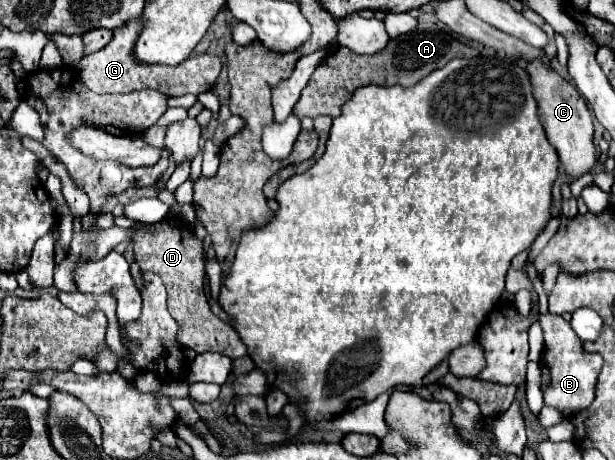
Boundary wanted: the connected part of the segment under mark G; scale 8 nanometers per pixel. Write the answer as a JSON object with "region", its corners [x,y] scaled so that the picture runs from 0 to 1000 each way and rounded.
{"region":[[[228,39],[211,43],[208,52],[195,57],[185,65],[185,83],[179,87],[176,100],[169,100],[166,109],[143,117],[130,130],[130,139],[124,143],[127,165],[133,170],[133,178],[156,204],[185,204],[185,200],[218,200],[218,196],[234,196],[234,191],[247,191],[257,196],[270,209],[296,209],[296,204],[328,204],[345,196],[351,170],[358,165],[361,152],[361,126],[358,122],[345,122],[345,117],[322,117],[312,122],[299,135],[293,135],[289,143],[267,143],[267,139],[228,139],[218,122],[215,122],[215,104],[228,78],[228,61],[234,57],[234,48]]]}

